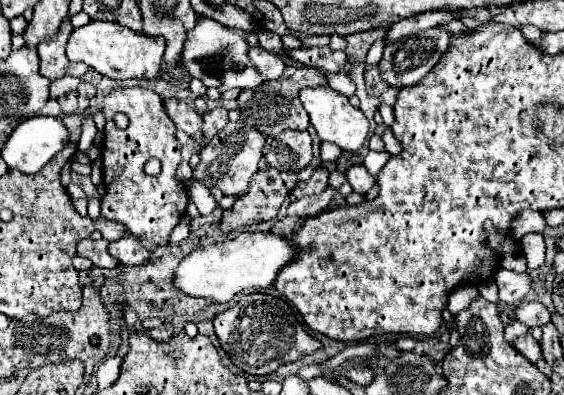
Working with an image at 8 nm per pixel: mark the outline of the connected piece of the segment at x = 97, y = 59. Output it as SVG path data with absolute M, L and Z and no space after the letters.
M99 20L73 30L67 44L67 56L71 62L85 62L101 76L113 80L127 80L127 78L159 80L163 74L161 72L163 52L165 52L163 40L143 36L143 32L133 32L115 22L99 22Z

